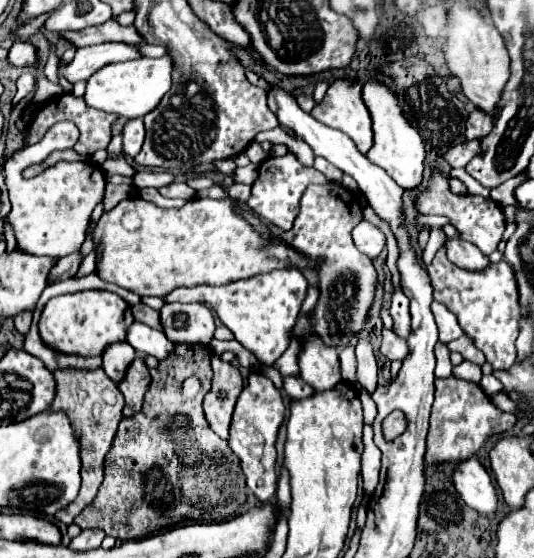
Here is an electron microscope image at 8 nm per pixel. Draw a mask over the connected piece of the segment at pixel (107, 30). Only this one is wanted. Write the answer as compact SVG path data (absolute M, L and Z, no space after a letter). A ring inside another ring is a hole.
M107 20L99 26L85 28L81 32L65 32L63 34L69 42L73 42L77 48L81 46L93 46L93 44L105 44L105 42L125 42L125 44L141 44L143 36L137 32L135 26L121 26L115 20Z

